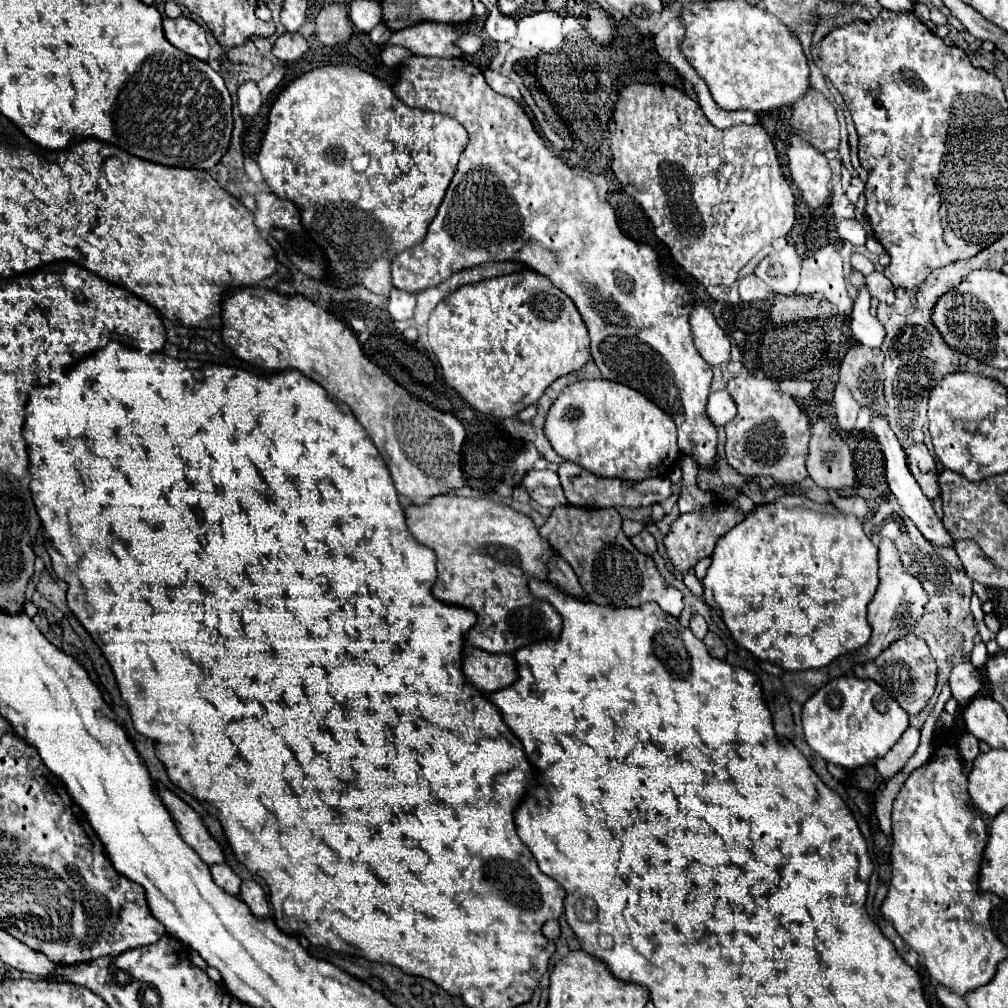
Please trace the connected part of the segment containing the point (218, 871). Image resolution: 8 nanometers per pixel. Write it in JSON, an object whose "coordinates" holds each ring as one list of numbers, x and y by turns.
{"coordinates":[[223,862,223,864,213,864,211,868,211,876,215,880,215,884,225,890,227,894,239,894,239,886,241,886,241,878]]}

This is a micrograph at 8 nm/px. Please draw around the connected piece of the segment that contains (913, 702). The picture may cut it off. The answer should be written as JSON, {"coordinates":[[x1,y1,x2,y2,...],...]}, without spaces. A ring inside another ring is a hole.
{"coordinates":[[909,634,897,642,893,642,887,650,883,650,875,660,855,666,855,676,857,678,865,678,865,680,873,680,877,684,881,684,881,688,885,688,907,714,919,714,929,698,935,692,935,684,937,684,937,668,935,668,935,660,929,654,927,644,917,638,915,634]]}

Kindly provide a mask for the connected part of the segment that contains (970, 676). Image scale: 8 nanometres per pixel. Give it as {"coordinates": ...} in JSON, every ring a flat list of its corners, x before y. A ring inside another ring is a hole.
{"coordinates":[[967,662,967,664,957,664,951,672,951,678,949,678,949,686,951,686,951,692,953,692,953,698,963,706,963,704,969,704,969,700,973,700,975,696,983,694,985,690,985,682,979,674,979,670]]}

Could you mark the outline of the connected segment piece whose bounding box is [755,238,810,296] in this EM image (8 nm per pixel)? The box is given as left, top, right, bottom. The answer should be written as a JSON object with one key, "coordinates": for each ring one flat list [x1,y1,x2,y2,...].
{"coordinates":[[777,238,772,240,772,250,767,256,761,260,761,264,755,268,755,274,761,276,763,282,767,282,767,286,771,286,775,292,784,295,795,295,795,288,799,286,799,278,801,278,801,258,809,257,804,253,795,252,793,246,785,243,782,247,775,246]]}

